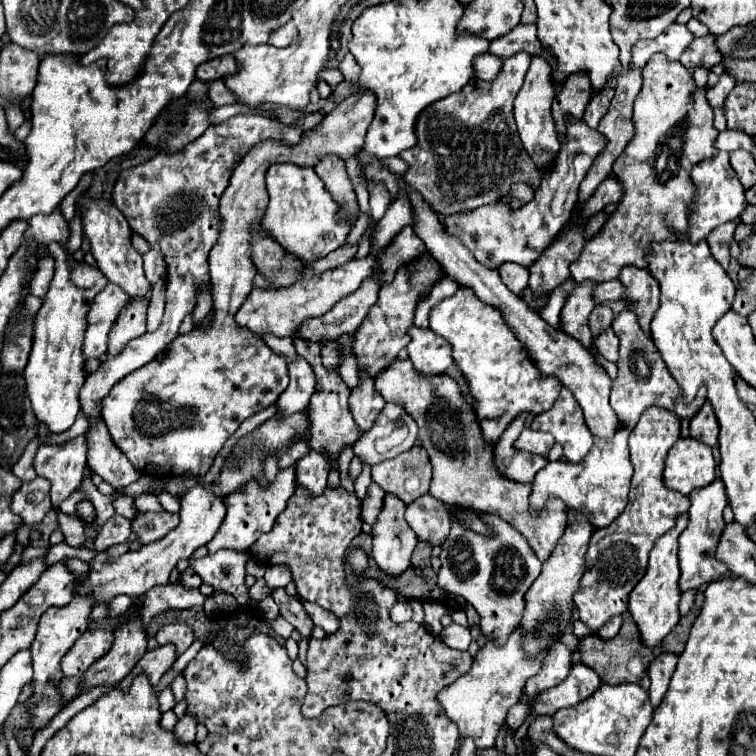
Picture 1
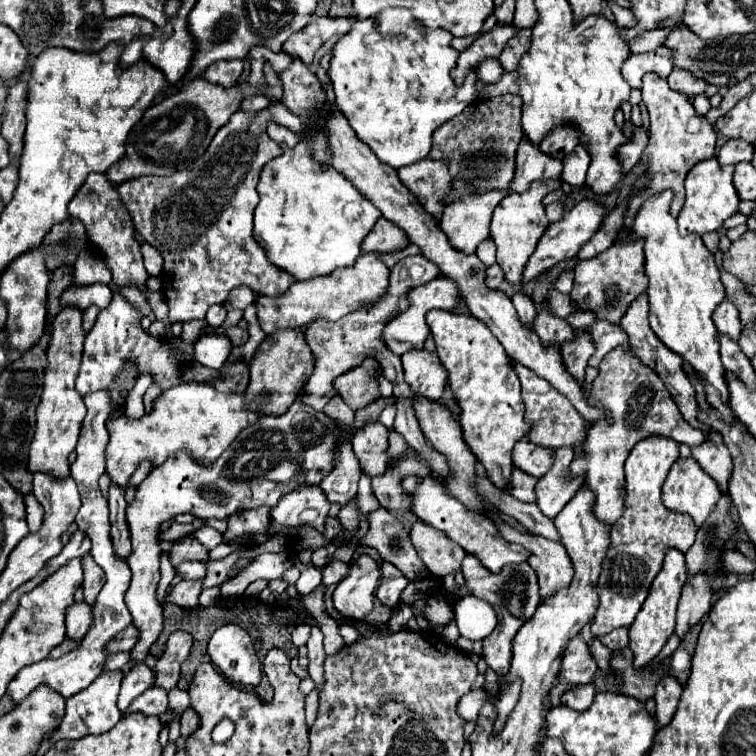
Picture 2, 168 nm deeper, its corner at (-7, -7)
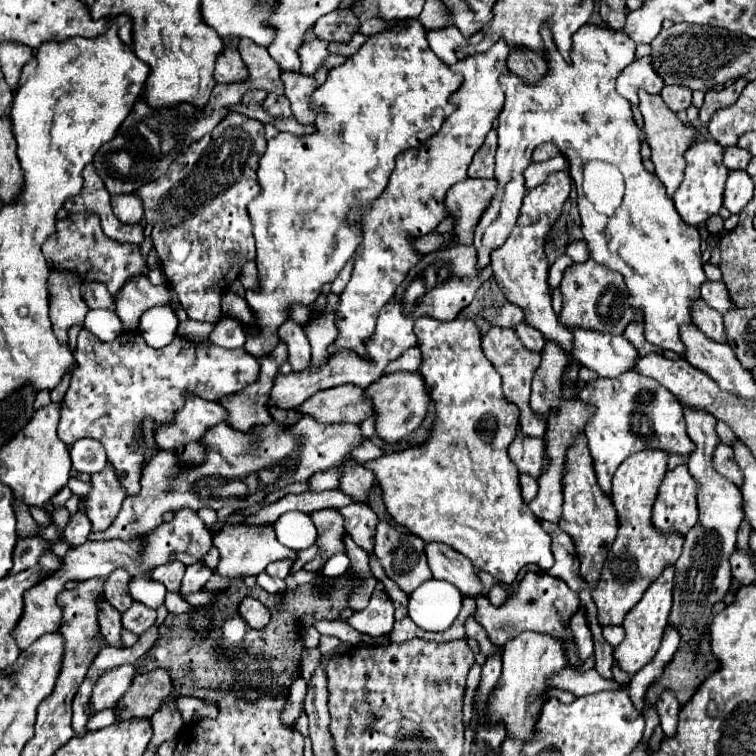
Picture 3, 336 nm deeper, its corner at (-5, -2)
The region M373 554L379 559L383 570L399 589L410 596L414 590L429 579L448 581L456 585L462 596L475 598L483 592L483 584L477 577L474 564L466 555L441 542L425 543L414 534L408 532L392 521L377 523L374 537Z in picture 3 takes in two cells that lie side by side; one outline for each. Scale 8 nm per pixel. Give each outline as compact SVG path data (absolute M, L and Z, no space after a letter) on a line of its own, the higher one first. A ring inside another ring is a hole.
M382 521L377 523L374 537L373 554L379 559L383 570L392 581L398 585L399 589L410 596L414 590L425 581L433 579L432 571L428 565L425 553L425 541L422 541L414 534L408 532L401 526L397 526L392 521Z
M441 542L426 543L425 553L433 579L456 585L462 596L475 598L483 592L477 570L466 555Z

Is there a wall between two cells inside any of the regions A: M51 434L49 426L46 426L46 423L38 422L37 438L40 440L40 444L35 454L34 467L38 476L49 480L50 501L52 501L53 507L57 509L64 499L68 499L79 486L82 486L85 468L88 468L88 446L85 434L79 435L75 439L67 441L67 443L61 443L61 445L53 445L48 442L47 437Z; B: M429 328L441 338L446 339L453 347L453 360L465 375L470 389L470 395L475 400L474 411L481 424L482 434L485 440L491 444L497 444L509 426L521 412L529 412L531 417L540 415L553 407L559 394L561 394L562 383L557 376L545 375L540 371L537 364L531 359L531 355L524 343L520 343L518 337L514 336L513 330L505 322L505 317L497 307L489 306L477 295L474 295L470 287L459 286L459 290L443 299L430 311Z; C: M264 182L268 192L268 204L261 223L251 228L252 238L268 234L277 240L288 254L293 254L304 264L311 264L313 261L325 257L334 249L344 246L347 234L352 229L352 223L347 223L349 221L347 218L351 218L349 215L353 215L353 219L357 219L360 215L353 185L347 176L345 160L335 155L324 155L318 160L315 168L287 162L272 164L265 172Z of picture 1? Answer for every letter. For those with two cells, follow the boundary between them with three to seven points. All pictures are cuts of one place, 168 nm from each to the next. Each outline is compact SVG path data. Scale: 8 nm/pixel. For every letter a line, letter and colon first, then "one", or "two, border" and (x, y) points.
A: one
B: one
C: two, border (314, 168), (314, 172), (324, 184), (324, 188), (331, 195), (339, 211), (347, 217)

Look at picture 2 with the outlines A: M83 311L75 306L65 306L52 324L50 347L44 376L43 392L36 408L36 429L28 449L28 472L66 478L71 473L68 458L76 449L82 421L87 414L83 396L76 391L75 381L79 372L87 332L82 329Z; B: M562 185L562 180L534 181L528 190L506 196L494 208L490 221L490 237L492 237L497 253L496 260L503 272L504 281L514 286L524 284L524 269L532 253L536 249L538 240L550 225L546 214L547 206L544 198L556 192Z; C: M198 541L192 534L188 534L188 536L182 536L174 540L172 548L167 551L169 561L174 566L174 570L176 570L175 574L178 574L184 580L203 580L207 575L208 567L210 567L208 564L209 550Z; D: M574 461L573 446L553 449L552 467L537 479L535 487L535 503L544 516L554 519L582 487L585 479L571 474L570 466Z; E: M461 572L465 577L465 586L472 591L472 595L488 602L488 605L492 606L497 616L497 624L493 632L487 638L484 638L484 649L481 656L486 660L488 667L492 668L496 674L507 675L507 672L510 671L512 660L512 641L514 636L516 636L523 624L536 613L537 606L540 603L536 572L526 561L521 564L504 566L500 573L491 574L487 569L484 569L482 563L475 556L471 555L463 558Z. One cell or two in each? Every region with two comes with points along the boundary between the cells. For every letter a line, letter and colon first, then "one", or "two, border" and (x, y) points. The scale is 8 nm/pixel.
A: one
B: one
C: two, border (207, 561), (186, 560), (174, 567)
D: one
E: one

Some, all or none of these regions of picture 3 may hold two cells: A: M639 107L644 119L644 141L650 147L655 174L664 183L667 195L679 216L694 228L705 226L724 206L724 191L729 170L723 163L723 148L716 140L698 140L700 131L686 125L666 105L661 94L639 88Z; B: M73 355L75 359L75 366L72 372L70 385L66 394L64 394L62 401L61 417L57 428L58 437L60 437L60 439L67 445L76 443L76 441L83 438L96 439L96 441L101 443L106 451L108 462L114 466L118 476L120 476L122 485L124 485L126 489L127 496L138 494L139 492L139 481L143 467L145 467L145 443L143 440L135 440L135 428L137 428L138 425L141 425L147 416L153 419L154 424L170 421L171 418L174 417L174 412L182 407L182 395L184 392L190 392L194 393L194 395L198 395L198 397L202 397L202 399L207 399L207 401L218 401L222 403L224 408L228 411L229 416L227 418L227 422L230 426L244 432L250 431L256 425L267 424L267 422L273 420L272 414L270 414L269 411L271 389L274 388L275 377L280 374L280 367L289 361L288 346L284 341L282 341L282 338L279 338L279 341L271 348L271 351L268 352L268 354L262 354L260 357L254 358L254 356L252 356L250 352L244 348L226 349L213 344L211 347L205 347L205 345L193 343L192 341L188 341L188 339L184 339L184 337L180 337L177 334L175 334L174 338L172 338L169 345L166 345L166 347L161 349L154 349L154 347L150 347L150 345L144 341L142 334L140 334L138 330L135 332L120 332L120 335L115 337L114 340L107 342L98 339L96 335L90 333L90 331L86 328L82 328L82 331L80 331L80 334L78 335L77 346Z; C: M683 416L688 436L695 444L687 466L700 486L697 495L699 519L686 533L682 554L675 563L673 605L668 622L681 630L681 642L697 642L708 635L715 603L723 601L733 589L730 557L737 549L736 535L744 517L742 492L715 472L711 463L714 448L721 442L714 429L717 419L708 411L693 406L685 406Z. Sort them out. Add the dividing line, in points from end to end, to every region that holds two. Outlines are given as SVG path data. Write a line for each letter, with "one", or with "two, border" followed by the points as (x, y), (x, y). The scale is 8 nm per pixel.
A: two, border (697, 140), (683, 154), (682, 180), (673, 193), (673, 198)
B: two, border (257, 358), (257, 377), (236, 392), (226, 394), (220, 401)
C: one

